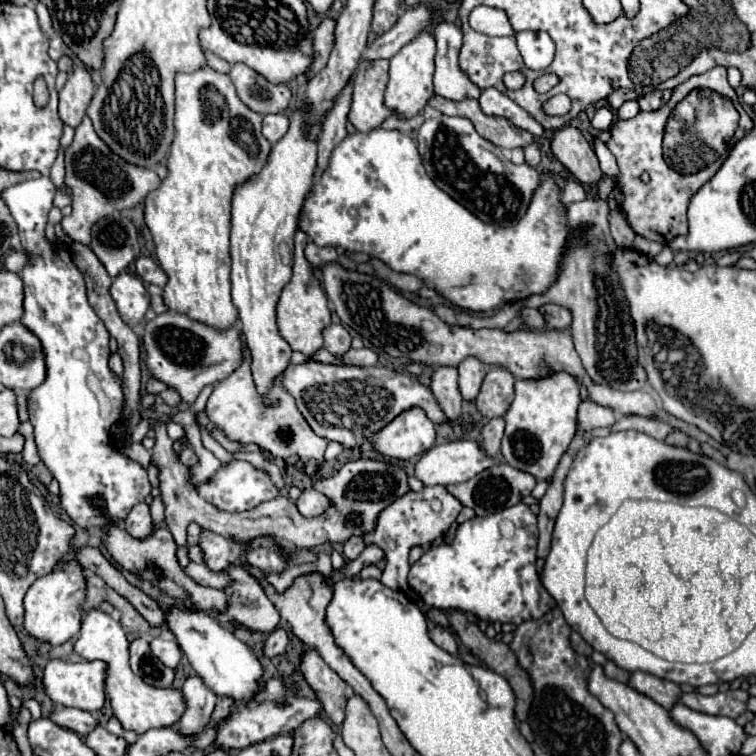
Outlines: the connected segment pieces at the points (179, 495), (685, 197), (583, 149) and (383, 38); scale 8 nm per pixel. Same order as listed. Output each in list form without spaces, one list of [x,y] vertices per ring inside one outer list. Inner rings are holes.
[[[155,422],[155,446],[151,450],[151,464],[159,470],[159,490],[161,500],[165,504],[165,524],[171,530],[178,547],[188,547],[189,559],[192,562],[203,563],[203,554],[199,546],[190,546],[187,542],[187,526],[191,522],[197,522],[199,526],[231,536],[237,540],[251,540],[257,536],[273,536],[281,544],[293,544],[295,548],[315,548],[323,542],[345,542],[351,536],[363,536],[365,532],[375,528],[375,520],[383,508],[387,508],[393,500],[409,492],[407,488],[407,474],[395,464],[389,462],[377,462],[377,460],[351,460],[347,462],[335,476],[331,478],[319,478],[313,487],[317,491],[329,496],[333,506],[314,518],[305,518],[297,510],[294,502],[286,496],[278,495],[276,498],[255,510],[247,510],[241,514],[229,514],[221,512],[215,506],[207,504],[195,490],[195,486],[189,482],[189,468],[179,462],[177,452],[173,450],[173,440],[167,436],[165,422]]]
[[[717,66],[717,68],[711,68],[709,72],[705,72],[701,76],[689,78],[685,84],[675,88],[671,100],[661,110],[639,112],[635,118],[625,120],[625,122],[617,120],[611,126],[611,140],[605,144],[613,152],[613,156],[617,158],[617,166],[619,166],[617,188],[623,194],[621,214],[625,218],[629,216],[629,226],[633,228],[633,232],[643,236],[643,238],[647,238],[647,240],[669,244],[675,236],[687,234],[687,230],[689,230],[689,224],[687,224],[689,200],[695,196],[695,192],[705,182],[715,175],[730,152],[728,148],[712,165],[699,170],[699,174],[675,174],[675,170],[671,170],[667,166],[667,162],[663,160],[661,142],[663,142],[663,130],[665,130],[665,124],[667,124],[667,118],[669,118],[671,110],[675,108],[675,104],[681,102],[695,88],[699,88],[699,90],[713,90],[713,92],[719,92],[725,98],[731,100],[740,115],[739,126],[733,138],[743,138],[753,128],[752,119],[743,109],[739,100],[737,100],[735,90],[727,82],[727,68]],[[643,170],[649,174],[649,182],[641,180]]]
[[[563,126],[553,132],[551,152],[581,184],[591,186],[603,174],[593,146],[573,126]]]
[[[419,4],[417,8],[407,10],[389,32],[377,36],[377,40],[367,48],[361,60],[367,60],[367,62],[377,58],[389,60],[405,44],[409,44],[421,30],[425,30],[431,24],[431,18],[433,18],[433,10],[427,4]]]

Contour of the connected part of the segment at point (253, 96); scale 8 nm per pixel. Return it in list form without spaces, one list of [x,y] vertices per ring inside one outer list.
[[[233,64],[229,78],[233,80],[239,98],[257,114],[281,112],[291,100],[291,90],[287,84],[267,82],[267,78],[245,64]]]

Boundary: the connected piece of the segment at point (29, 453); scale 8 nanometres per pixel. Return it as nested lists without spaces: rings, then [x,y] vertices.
[[[27,436],[27,438],[25,438],[25,448],[23,448],[21,456],[23,456],[23,462],[29,464],[29,466],[39,464],[39,454],[37,454],[37,446],[35,446],[33,436]]]

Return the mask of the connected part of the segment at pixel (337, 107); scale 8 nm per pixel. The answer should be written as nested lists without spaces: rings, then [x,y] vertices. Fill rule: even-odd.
[[[351,80],[345,84],[345,88],[339,92],[333,108],[327,112],[325,122],[323,122],[323,132],[319,134],[319,160],[317,160],[317,172],[315,178],[325,170],[331,150],[335,148],[335,144],[339,144],[345,136],[345,124],[347,124],[347,114],[351,108],[351,94],[353,94],[353,86]]]

